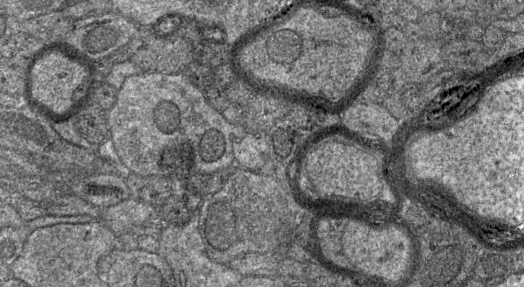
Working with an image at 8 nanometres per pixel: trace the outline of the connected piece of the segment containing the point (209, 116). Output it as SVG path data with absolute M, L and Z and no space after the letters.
M142 72L140 74L135 74L127 77L122 84L121 88L117 92L117 98L116 102L106 112L106 120L109 130L109 137L112 139L114 148L122 162L123 168L127 172L135 173L137 175L140 175L142 177L148 177L148 176L165 176L169 177L172 173L175 172L175 169L172 168L165 168L163 165L173 166L175 167L174 162L177 160L180 162L180 168L184 169L191 169L190 167L187 167L186 164L188 163L188 155L192 155L192 168L196 173L206 174L206 175L212 175L213 173L235 165L235 158L233 153L233 144L240 139L242 139L248 132L246 127L242 124L232 124L229 121L227 121L222 112L215 109L208 101L205 96L204 91L199 89L197 86L195 86L189 78L186 76L183 72L178 73L172 73L172 74L165 74L165 73L159 73L159 72Z

